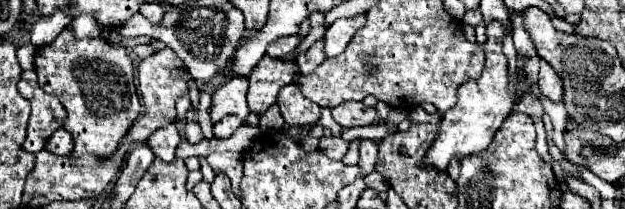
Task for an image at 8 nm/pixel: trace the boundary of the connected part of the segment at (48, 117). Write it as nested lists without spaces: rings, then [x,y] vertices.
[[[22,71],[18,89],[32,105],[32,113],[30,113],[30,121],[28,121],[28,135],[26,135],[26,141],[22,147],[26,151],[40,151],[44,147],[46,139],[58,127],[64,125],[66,111],[54,95],[48,95],[46,91],[42,91],[34,71]]]

